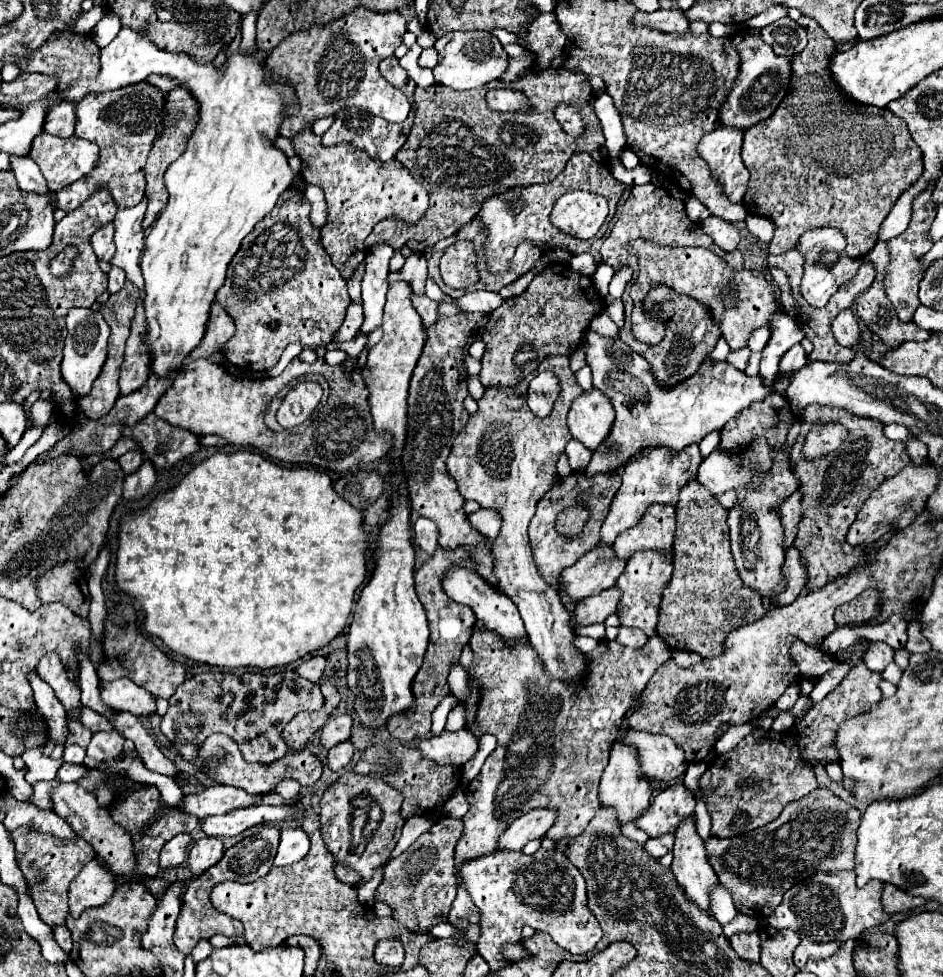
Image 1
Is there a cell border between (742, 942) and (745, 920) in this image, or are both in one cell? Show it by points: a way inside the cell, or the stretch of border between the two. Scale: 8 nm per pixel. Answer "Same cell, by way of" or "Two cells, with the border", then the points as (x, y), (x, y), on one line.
Two cells, with the border (729, 939), (733, 937), (733, 935), (736, 935), (737, 933), (757, 932)

